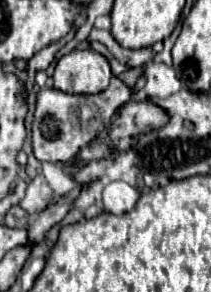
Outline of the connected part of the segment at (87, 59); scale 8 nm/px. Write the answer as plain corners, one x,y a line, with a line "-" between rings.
73,50
57,60
53,82
67,94
99,94
109,86
111,66
95,50

